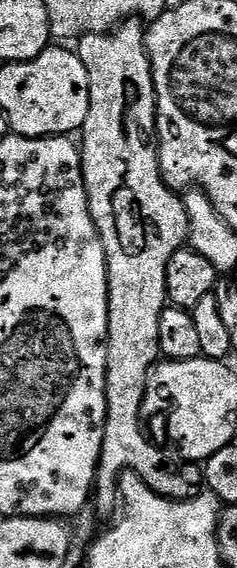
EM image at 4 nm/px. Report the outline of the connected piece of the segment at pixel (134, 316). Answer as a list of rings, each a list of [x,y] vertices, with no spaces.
[[[132,18],[124,20],[118,28],[112,28],[109,32],[92,32],[86,36],[78,37],[77,51],[81,62],[85,62],[85,70],[89,74],[91,83],[91,97],[89,98],[89,114],[85,118],[81,129],[81,155],[83,158],[83,181],[87,187],[87,201],[93,222],[99,231],[101,242],[105,246],[107,255],[107,285],[109,286],[109,326],[107,327],[107,421],[103,431],[103,449],[99,459],[99,470],[95,473],[95,487],[93,489],[93,508],[101,515],[107,516],[111,511],[114,513],[119,500],[119,477],[124,472],[135,472],[143,479],[150,488],[156,490],[166,490],[170,499],[173,500],[192,500],[194,496],[200,495],[204,491],[205,481],[203,478],[203,469],[195,462],[180,462],[178,459],[170,460],[161,449],[155,444],[147,441],[147,436],[143,433],[144,425],[141,423],[139,411],[143,405],[145,390],[147,389],[147,380],[151,377],[151,370],[160,359],[159,351],[159,316],[163,309],[168,307],[167,287],[165,286],[165,274],[169,266],[169,258],[177,254],[180,248],[188,243],[191,223],[187,217],[187,211],[183,205],[182,199],[172,189],[168,188],[163,182],[163,176],[159,173],[159,153],[157,151],[157,136],[155,131],[155,87],[153,86],[153,74],[151,73],[151,63],[147,57],[147,41],[145,39],[145,28],[138,19]]]

